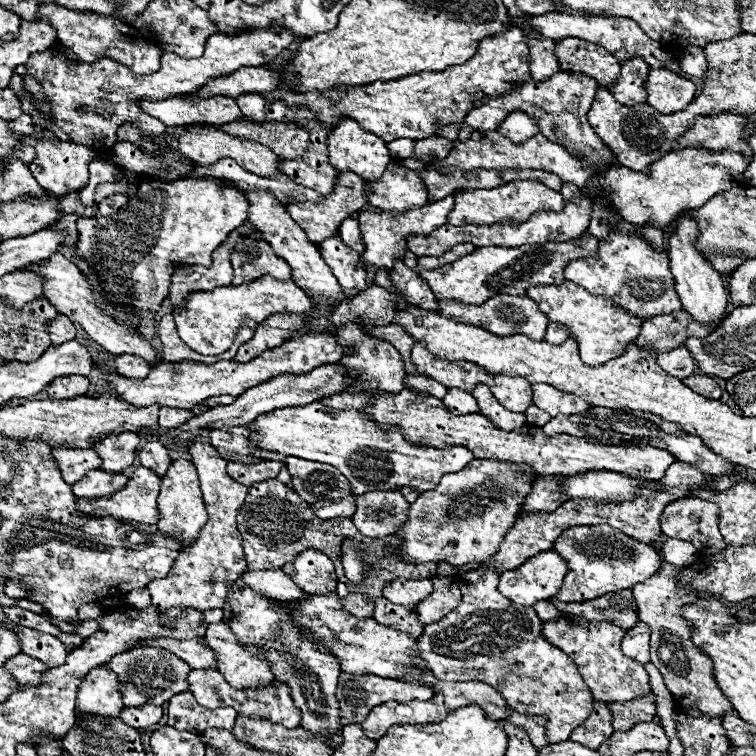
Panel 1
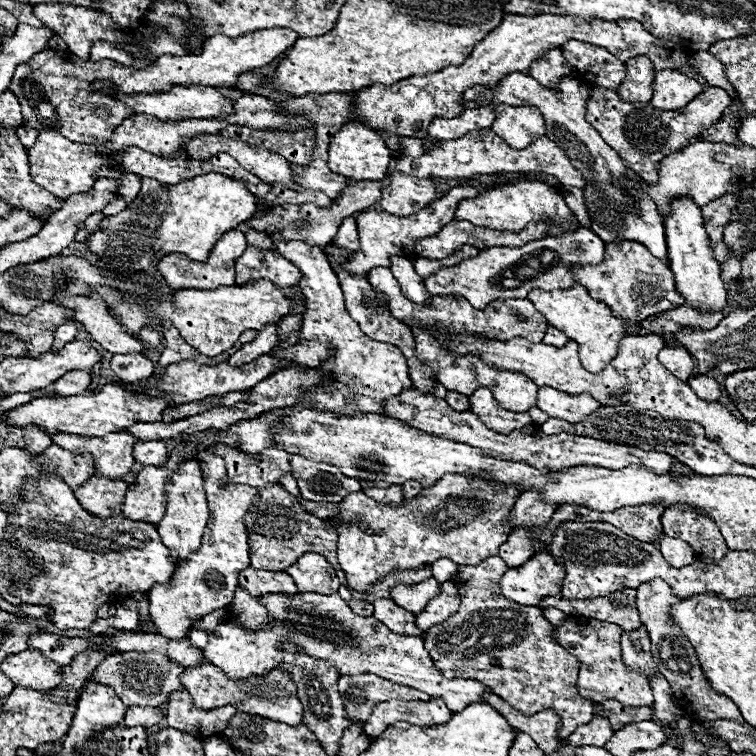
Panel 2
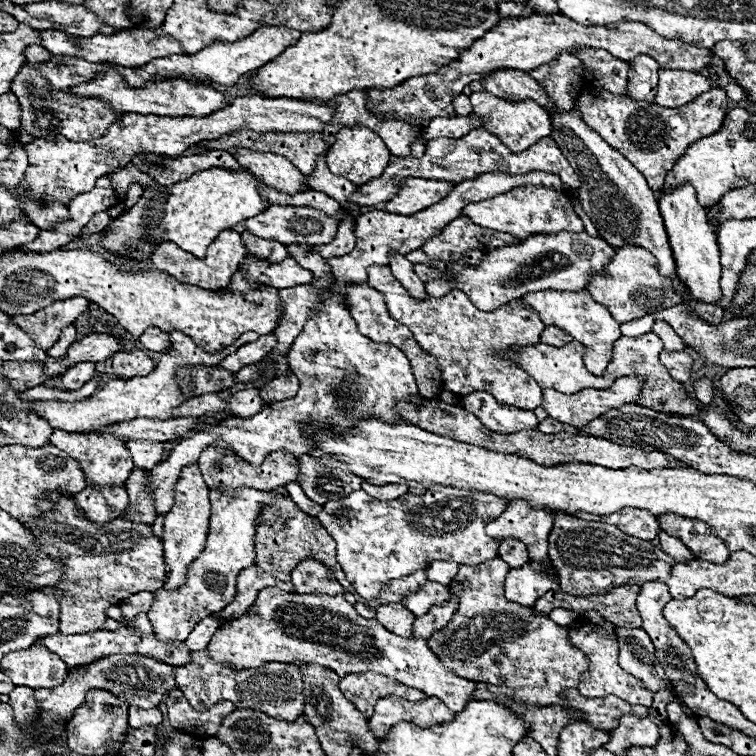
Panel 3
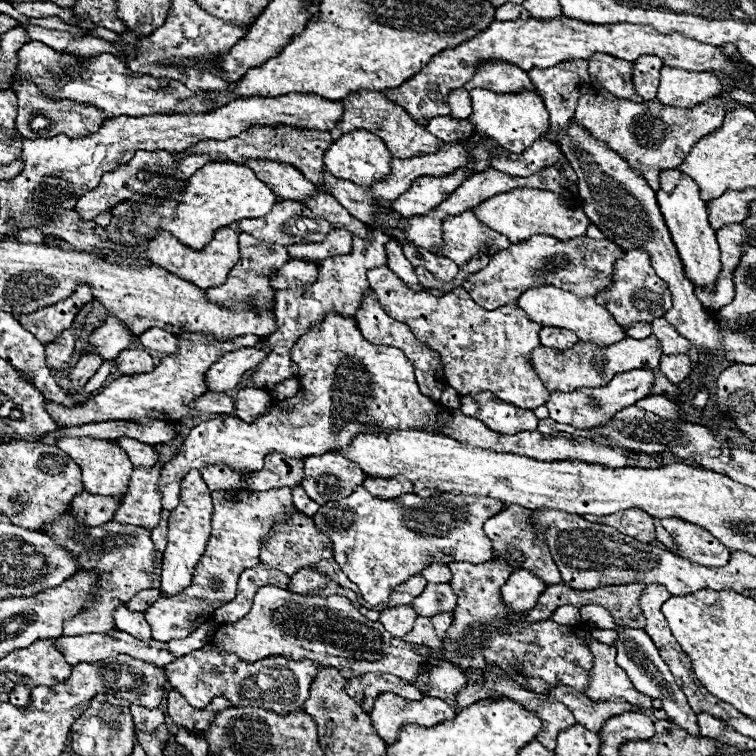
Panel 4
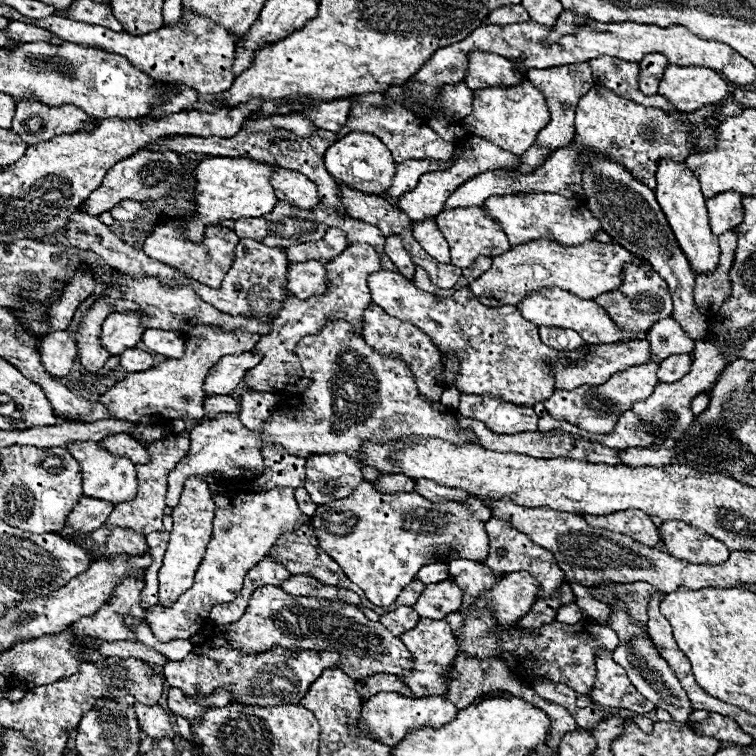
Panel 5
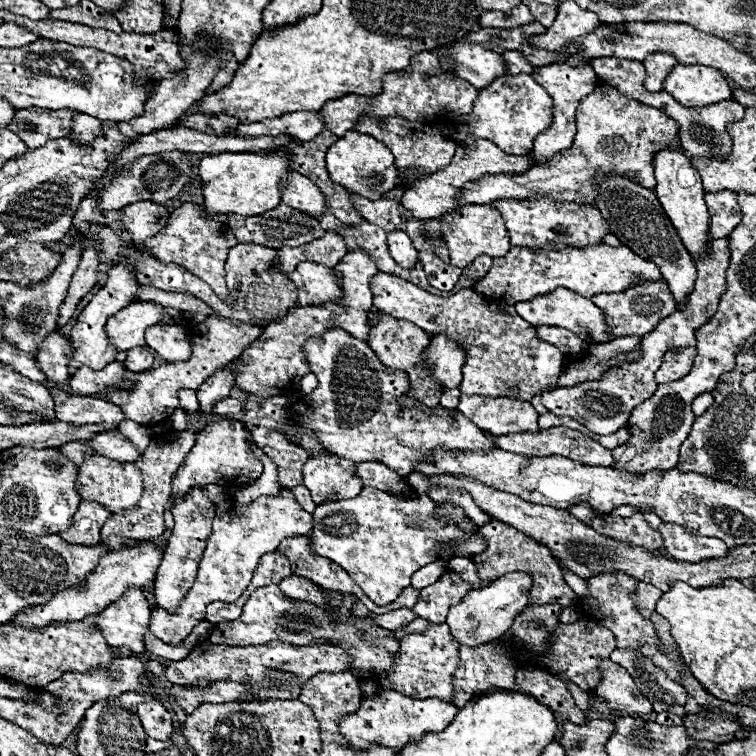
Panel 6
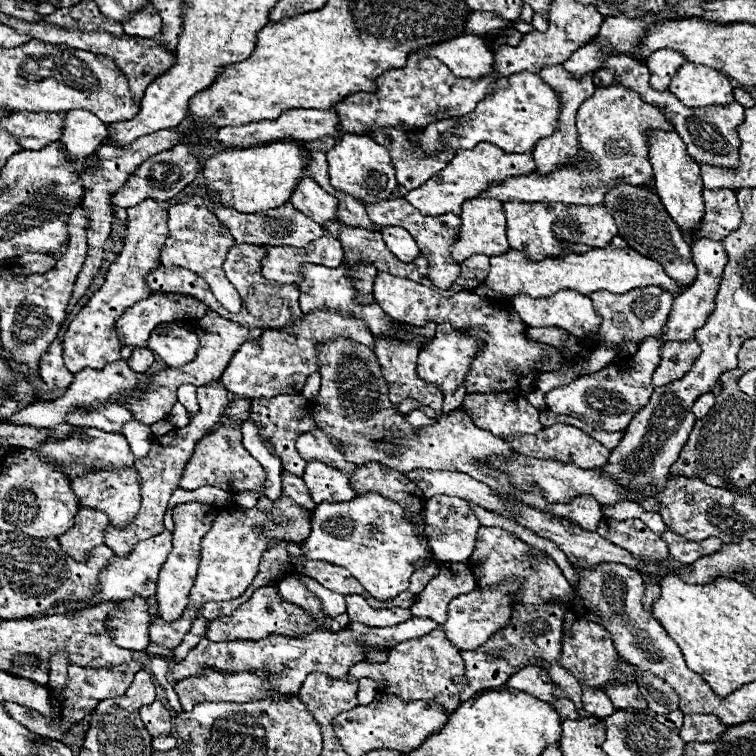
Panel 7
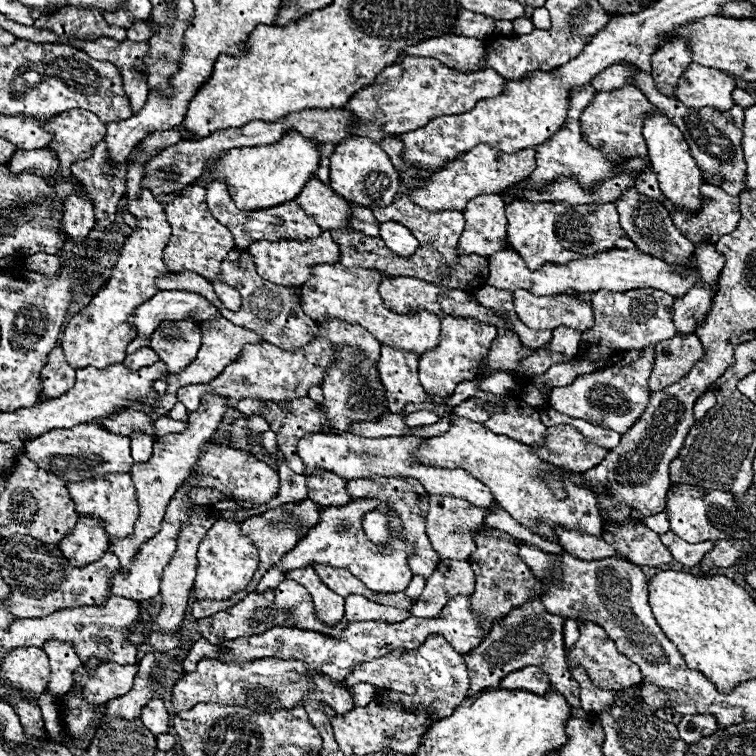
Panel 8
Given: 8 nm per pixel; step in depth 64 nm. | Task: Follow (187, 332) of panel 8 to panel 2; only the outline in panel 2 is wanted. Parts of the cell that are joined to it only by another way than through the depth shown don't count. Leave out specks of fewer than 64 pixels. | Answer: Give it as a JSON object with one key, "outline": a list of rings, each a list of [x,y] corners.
{"outline":[[[144,326],[140,332],[140,340],[148,350],[156,350],[162,344],[162,332],[154,326]]]}

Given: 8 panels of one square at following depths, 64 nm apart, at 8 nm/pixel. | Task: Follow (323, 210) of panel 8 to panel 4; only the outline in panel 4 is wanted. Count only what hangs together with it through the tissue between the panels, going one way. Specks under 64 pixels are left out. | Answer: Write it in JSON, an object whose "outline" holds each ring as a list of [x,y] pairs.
{"outline":[[[246,160],[246,164],[254,168],[258,178],[270,184],[270,190],[280,200],[302,202],[302,200],[310,200],[310,196],[314,196],[316,192],[316,186],[308,182],[302,176],[302,172],[298,172],[290,164],[280,164],[274,160]]]}

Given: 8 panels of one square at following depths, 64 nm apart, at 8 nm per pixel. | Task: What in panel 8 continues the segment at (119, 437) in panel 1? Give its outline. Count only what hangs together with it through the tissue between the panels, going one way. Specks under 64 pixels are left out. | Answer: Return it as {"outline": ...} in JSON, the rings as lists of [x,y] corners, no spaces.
{"outline":[[[106,474],[96,480],[84,480],[84,482],[70,482],[68,494],[72,502],[76,504],[76,512],[80,518],[98,518],[106,530],[106,536],[110,540],[122,540],[130,536],[134,530],[136,518],[138,518],[138,500],[136,500],[136,488],[130,478],[130,474]]]}

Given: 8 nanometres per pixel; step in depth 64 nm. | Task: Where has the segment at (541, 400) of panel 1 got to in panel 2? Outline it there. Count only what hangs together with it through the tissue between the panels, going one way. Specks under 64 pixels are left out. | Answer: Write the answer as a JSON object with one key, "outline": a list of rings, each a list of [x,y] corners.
{"outline":[[[542,386],[538,390],[538,408],[544,410],[550,418],[560,418],[570,424],[582,422],[590,412],[602,408],[602,404],[592,398],[588,392],[584,394],[564,394],[554,388]]]}

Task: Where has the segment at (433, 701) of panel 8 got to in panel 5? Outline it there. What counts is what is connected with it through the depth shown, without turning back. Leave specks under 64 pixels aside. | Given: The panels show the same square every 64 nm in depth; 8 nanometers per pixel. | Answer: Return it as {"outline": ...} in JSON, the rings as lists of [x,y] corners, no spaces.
{"outline":[[[420,620],[416,624],[416,628],[402,634],[400,640],[412,654],[412,664],[414,664],[414,668],[406,676],[400,676],[402,684],[406,684],[418,698],[440,696],[440,694],[446,696],[448,694],[446,672],[452,668],[454,658],[458,656],[458,644],[456,644],[456,638],[454,638],[448,622],[446,620]]]}

